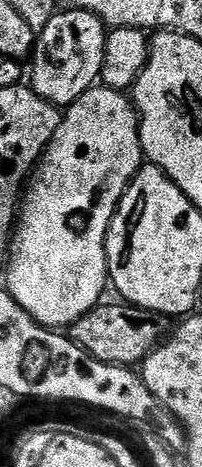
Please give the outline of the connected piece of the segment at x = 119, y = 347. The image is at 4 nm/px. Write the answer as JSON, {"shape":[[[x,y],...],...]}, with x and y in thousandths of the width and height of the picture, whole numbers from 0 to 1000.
{"shape":[[[490,651],[431,672],[396,675],[342,700],[342,722],[475,771],[579,784],[678,786],[703,769],[787,739],[802,707],[762,690],[718,690],[708,675],[639,653]]]}

